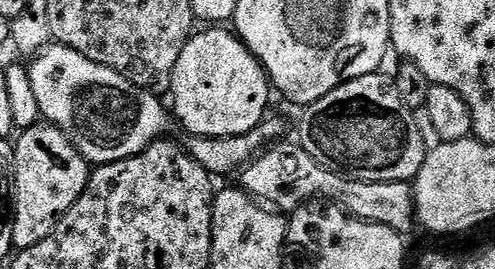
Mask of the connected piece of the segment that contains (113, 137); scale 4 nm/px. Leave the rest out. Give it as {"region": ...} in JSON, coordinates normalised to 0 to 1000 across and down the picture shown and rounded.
{"region":[[[99,160],[95,171],[81,182],[63,212],[65,242],[55,242],[53,264],[57,275],[57,316],[65,323],[65,361],[73,372],[73,390],[81,398],[81,428],[95,457],[105,461],[125,491],[158,558],[158,572],[166,572],[180,613],[200,617],[204,610],[228,610],[240,595],[253,595],[265,580],[275,580],[289,550],[297,550],[309,520],[325,517],[333,502],[331,491],[339,476],[339,431],[343,446],[343,416],[337,398],[323,390],[325,361],[321,353],[293,342],[279,327],[269,327],[257,297],[248,297],[230,260],[222,260],[214,245],[206,245],[198,230],[182,230],[182,216],[174,216],[166,201],[158,201],[149,182],[137,178],[131,164]]]}

